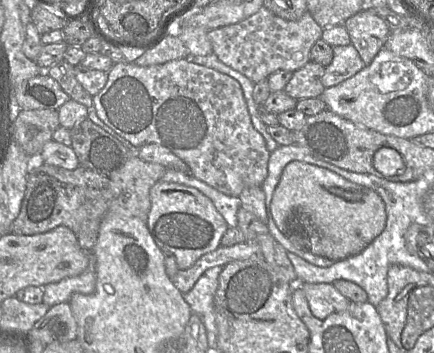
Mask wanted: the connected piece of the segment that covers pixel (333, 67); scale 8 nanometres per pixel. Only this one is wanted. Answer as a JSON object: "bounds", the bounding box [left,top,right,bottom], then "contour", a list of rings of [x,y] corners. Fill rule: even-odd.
{"bounds":[322,44,365,88],"contour":[[[352,44],[332,46],[333,60],[325,67],[322,84],[325,88],[336,86],[361,71],[365,64]]]}

